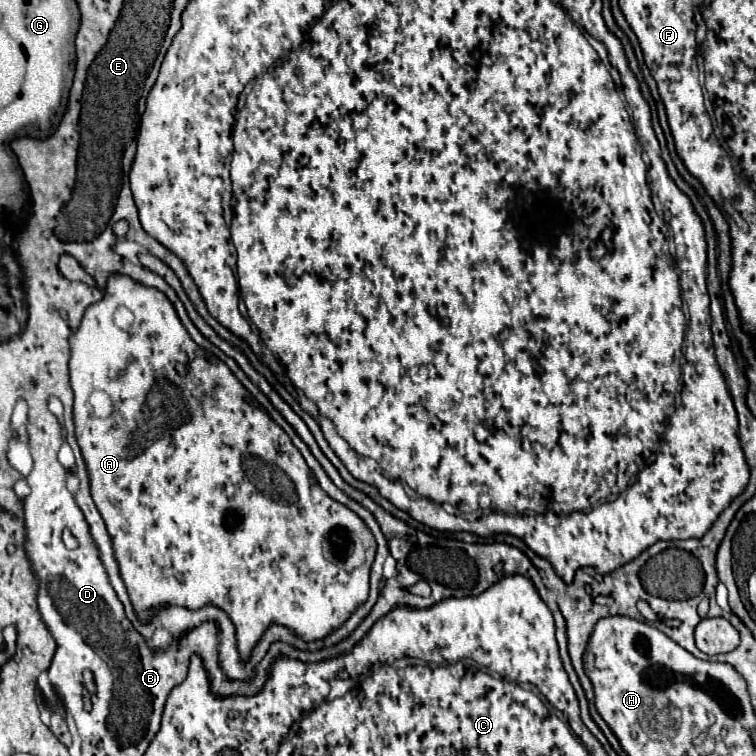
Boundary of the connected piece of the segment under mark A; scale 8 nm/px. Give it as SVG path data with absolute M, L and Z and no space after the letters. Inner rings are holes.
M112 275L108 279L104 301L90 305L84 313L84 321L80 323L80 329L72 333L70 349L72 349L70 385L74 391L74 423L76 423L78 445L82 449L82 455L86 455L84 459L90 475L92 499L98 511L102 513L102 518L108 523L106 527L114 541L116 559L120 561L120 573L124 577L124 585L128 589L130 601L136 605L136 609L140 607L142 613L148 613L152 605L164 605L164 601L172 601L172 605L188 605L188 609L200 609L200 605L208 605L208 601L212 601L232 617L232 623L236 625L240 657L242 661L248 661L252 645L256 645L256 641L262 637L264 629L272 625L272 621L280 621L280 625L288 625L298 637L304 637L304 641L314 641L326 637L332 629L336 629L336 625L340 625L340 621L344 621L344 617L348 617L348 613L352 613L352 609L356 609L356 605L360 605L360 601L368 597L368 573L376 555L376 541L372 533L368 533L364 521L360 521L356 513L344 509L344 505L332 501L332 497L328 497L322 491L316 477L308 469L302 453L292 445L284 429L280 429L280 425L272 421L272 417L266 411L260 409L258 401L236 379L236 375L228 369L224 361L216 359L214 365L206 355L206 351L192 341L182 321L178 319L176 309L172 307L168 297L164 297L164 293L146 287L142 283L136 283L126 275ZM120 305L128 307L134 313L134 323L128 329L118 329L112 321L112 313ZM96 389L108 393L110 399L116 401L114 413L106 419L96 417L88 403L90 393ZM120 401L126 401L126 409L118 407ZM176 429L180 431L182 437L172 437Z

